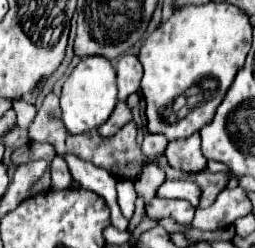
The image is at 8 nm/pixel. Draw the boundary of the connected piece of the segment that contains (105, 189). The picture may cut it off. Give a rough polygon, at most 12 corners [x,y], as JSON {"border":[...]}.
{"border":[[64,157],[68,169],[84,189],[94,189],[110,207],[110,223],[128,229],[116,201],[116,179],[106,169]]}

